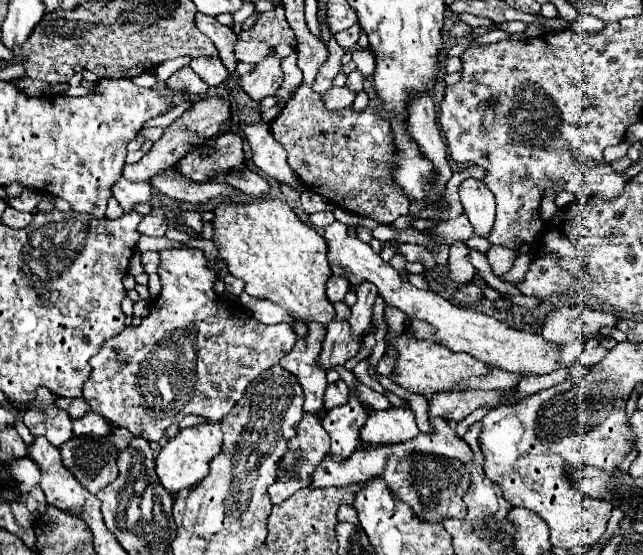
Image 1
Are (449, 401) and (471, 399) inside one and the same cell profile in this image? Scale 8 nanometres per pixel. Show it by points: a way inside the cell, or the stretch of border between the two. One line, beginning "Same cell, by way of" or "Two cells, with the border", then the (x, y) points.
Same cell, by way of (460, 396)

